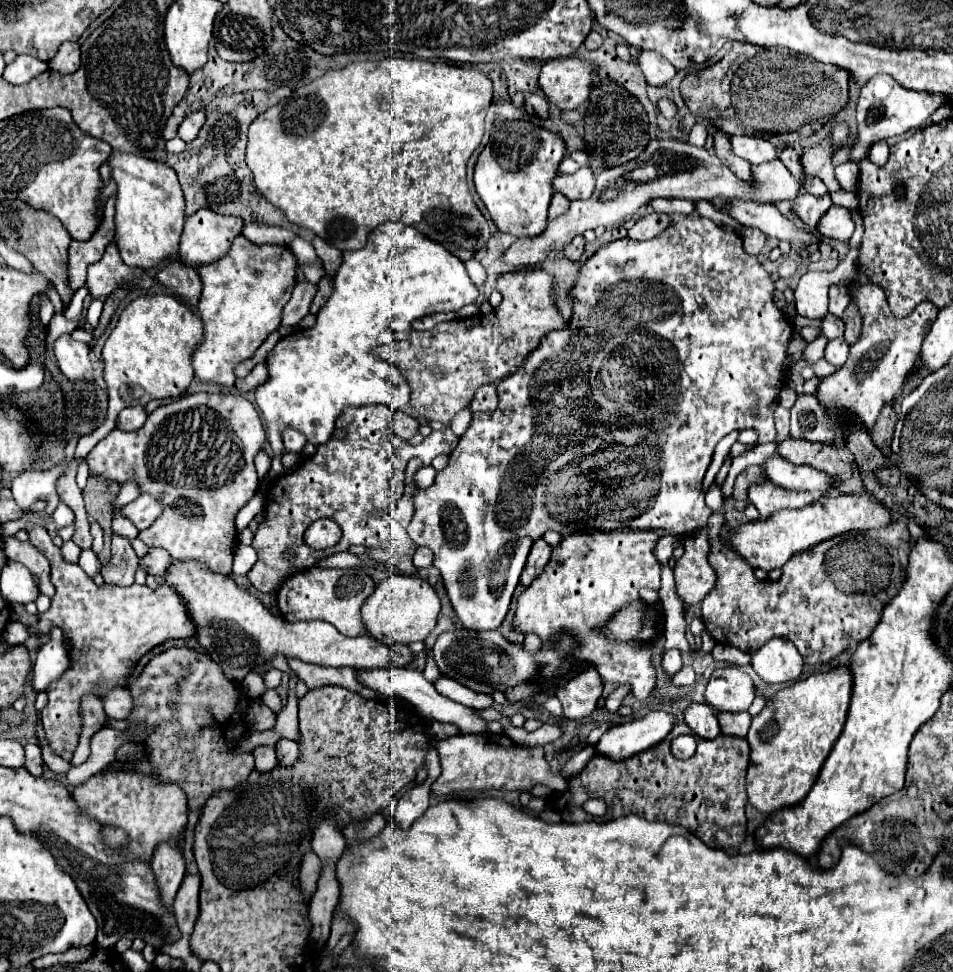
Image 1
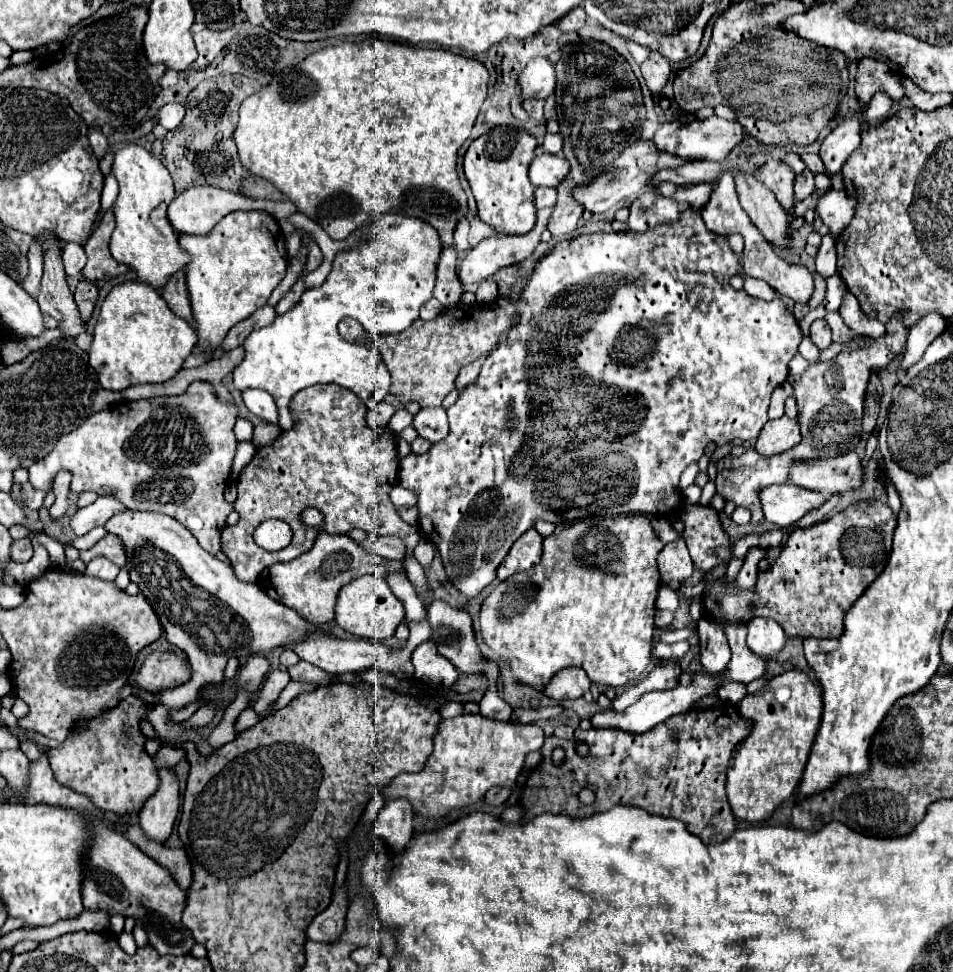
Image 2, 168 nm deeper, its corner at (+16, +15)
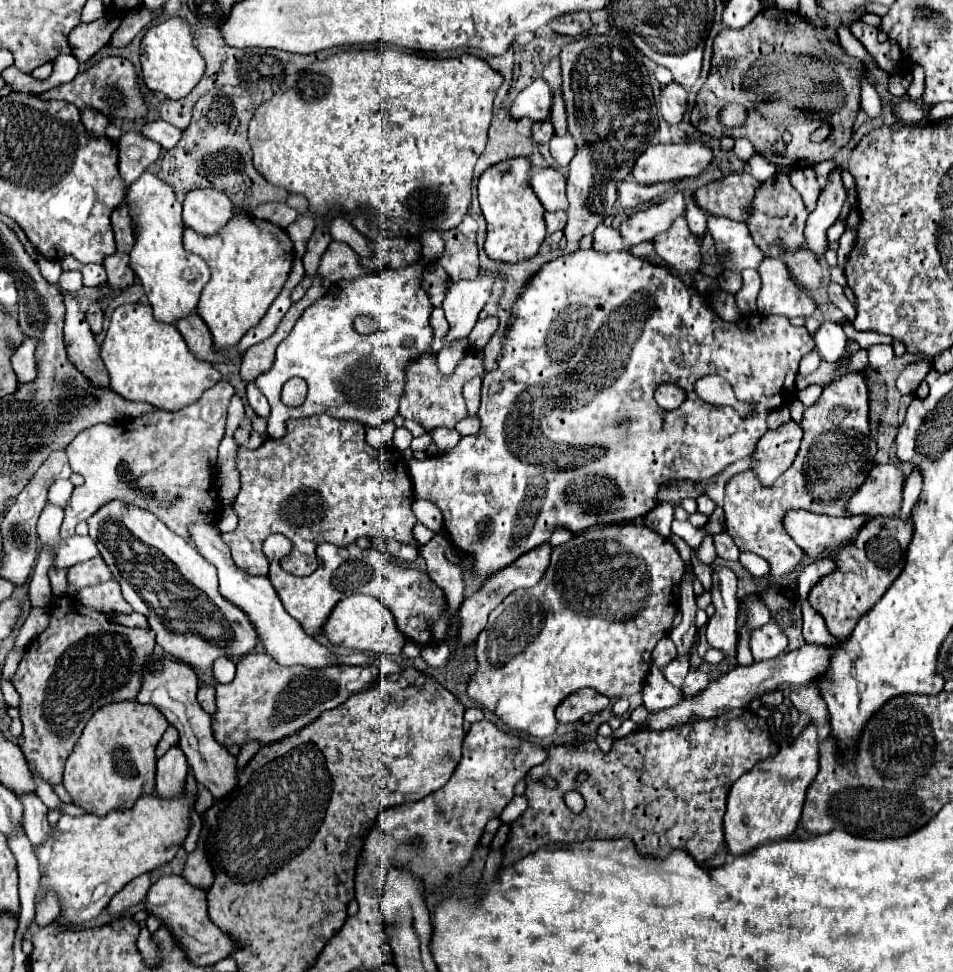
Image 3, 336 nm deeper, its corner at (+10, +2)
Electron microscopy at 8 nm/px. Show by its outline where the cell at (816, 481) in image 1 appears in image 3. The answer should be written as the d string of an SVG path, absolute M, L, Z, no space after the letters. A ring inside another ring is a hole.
M876 464L866 476L864 484L850 496L848 514L868 514L868 516L896 516L902 500L902 472L894 464Z

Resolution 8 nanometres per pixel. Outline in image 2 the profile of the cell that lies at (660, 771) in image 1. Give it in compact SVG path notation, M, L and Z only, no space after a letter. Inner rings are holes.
M726 701L724 705L670 717L648 733L624 733L622 729L576 729L576 739L582 739L590 747L588 757L576 755L574 741L564 741L552 735L540 749L542 761L528 775L522 789L522 821L532 821L542 813L568 815L572 819L590 817L622 803L686 823L686 829L700 837L704 845L722 843L732 835L736 823L724 791L726 769L734 747L748 737L750 729L752 721L740 715L738 705ZM554 747L562 747L566 751L566 761L560 767L552 765L550 759ZM582 789L594 791L596 801L592 805L584 805L578 799Z

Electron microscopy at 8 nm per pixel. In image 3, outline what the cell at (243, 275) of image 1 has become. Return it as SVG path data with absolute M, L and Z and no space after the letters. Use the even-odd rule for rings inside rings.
M234 218L222 234L214 236L184 230L182 244L188 252L204 258L212 274L200 294L196 312L210 328L216 348L236 346L250 328L258 326L288 280L294 250L286 230L258 218Z

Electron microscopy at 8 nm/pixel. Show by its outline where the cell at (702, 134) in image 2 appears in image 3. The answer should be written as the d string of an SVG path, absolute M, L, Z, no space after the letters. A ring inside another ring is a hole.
M702 140L680 144L656 144L650 146L632 170L632 176L640 184L674 182L678 178L698 176L714 160L712 148Z

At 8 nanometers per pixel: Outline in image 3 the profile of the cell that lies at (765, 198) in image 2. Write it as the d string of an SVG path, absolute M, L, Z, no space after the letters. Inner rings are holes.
M800 246L798 250L782 250L782 258L790 274L804 286L804 288L818 288L820 286L820 264L816 262L816 256L806 248Z

